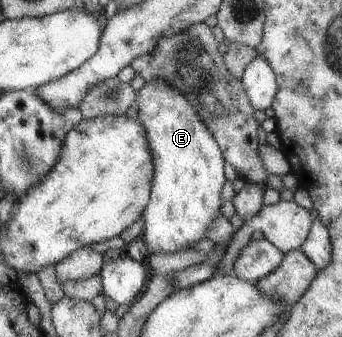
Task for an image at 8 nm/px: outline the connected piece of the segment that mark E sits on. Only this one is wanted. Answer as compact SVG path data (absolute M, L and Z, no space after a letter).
M154 78L146 82L140 90L136 91L135 105L138 106L137 120L142 124L144 134L148 138L148 148L152 152L154 164L148 204L141 214L144 218L144 232L140 239L146 243L150 254L193 249L200 240L206 238L208 228L212 228L212 222L221 215L222 187L227 181L224 177L223 150L220 150L215 136L206 128L204 120L198 116L194 104L186 98L186 94L170 86L166 80Z

